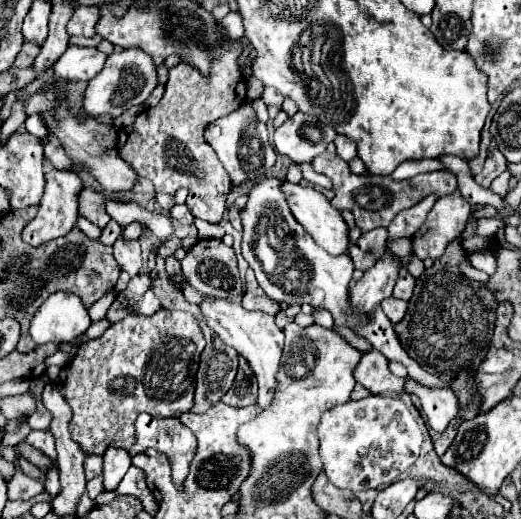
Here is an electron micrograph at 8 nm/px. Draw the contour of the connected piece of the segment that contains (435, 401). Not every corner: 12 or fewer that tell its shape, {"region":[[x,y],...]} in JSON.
{"region":[[410,377],[404,393],[418,395],[428,425],[444,431],[458,415],[448,387],[426,387]]}

